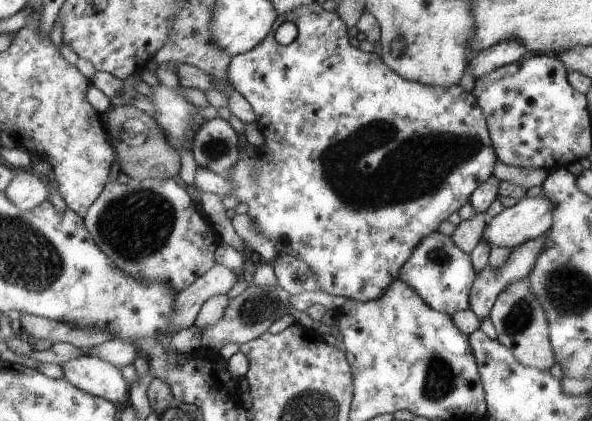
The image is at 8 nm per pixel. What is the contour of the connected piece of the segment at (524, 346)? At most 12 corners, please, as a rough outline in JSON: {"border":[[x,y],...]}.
{"border":[[527,279],[513,281],[488,318],[521,365],[555,361],[548,321]]}

